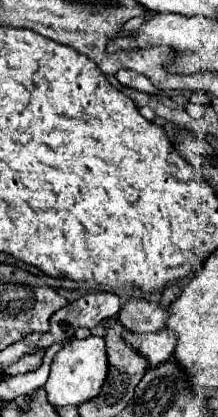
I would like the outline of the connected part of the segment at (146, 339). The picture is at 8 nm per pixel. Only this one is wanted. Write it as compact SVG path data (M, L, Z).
M164 328L158 330L156 334L124 332L122 340L124 340L124 344L132 346L138 354L142 354L146 358L148 368L164 364L172 356L172 350L176 346L176 338L172 338L172 334L168 334L168 330L164 330Z

